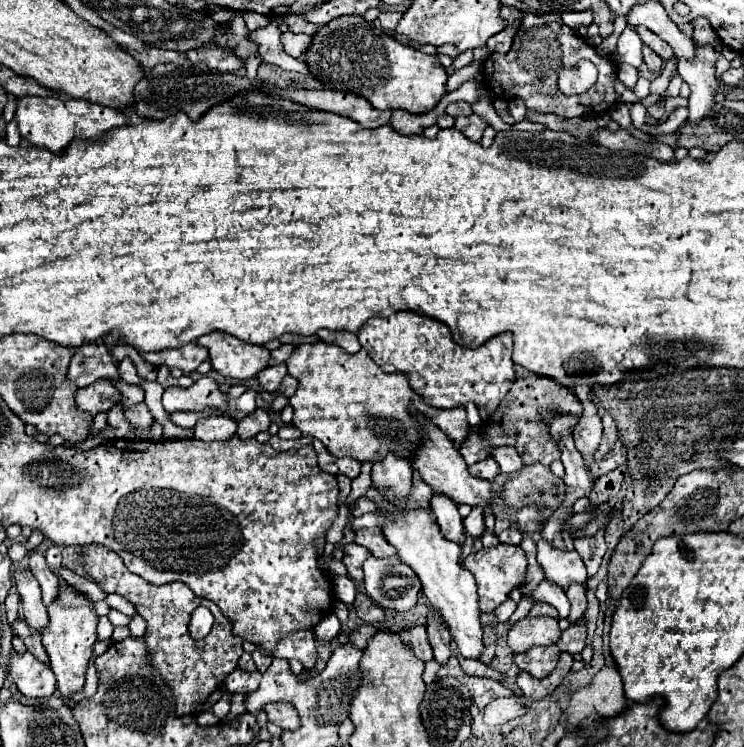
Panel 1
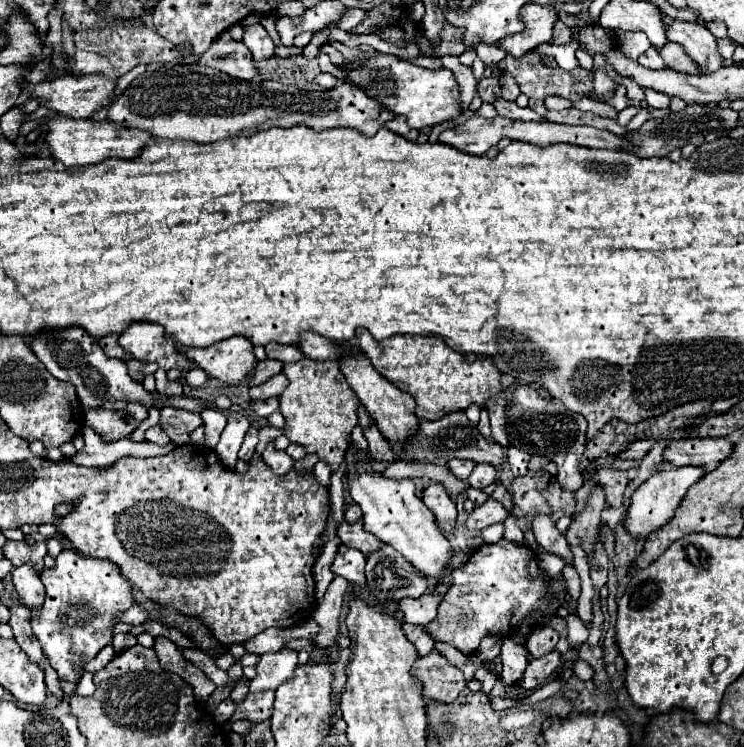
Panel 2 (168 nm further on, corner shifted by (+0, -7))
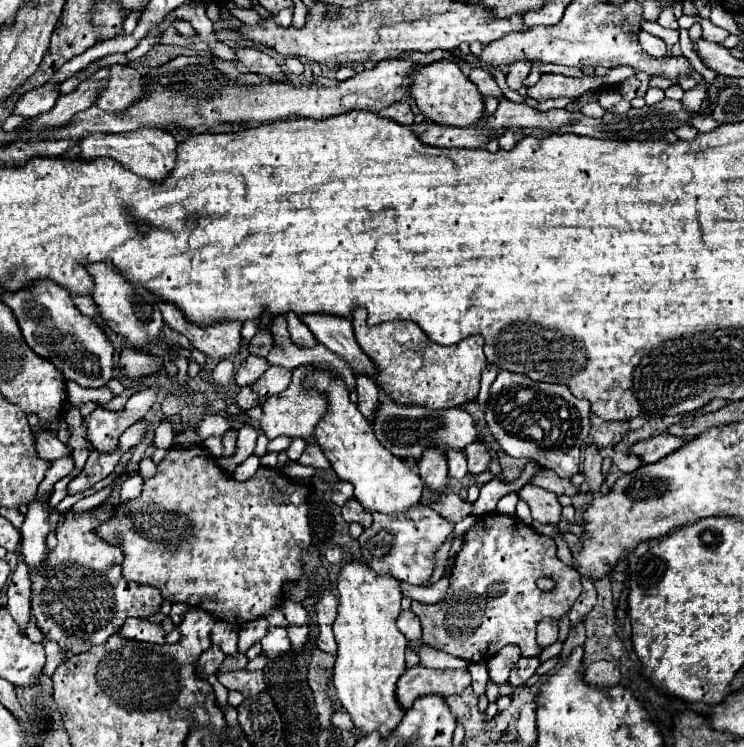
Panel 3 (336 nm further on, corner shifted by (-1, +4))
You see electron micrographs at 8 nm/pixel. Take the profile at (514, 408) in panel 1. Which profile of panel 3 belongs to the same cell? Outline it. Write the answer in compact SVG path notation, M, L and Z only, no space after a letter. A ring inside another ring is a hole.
M449 448L447 450L447 466L449 466L449 476L451 478L463 478L467 474L467 460L465 454L459 450Z

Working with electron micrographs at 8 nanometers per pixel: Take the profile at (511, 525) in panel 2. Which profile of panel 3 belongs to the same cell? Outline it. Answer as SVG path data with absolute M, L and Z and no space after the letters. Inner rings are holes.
M515 492L503 496L503 498L499 500L499 504L497 504L497 512L507 514L507 516L515 516L515 504L517 504L517 500L519 500L519 498L517 498Z

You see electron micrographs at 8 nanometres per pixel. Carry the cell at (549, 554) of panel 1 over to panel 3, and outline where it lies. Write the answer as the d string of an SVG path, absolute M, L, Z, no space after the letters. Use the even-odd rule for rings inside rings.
M525 484L521 490L517 490L517 496L525 500L531 508L531 516L539 522L553 522L557 524L561 518L561 504L557 502L557 494L547 492L539 486Z

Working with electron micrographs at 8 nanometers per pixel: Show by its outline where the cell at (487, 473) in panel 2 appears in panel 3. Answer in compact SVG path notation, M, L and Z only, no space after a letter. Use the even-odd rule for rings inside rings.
M475 440L475 444L469 444L463 454L467 456L467 464L469 464L469 472L471 474L481 474L489 468L491 462L491 454L487 450L487 446L481 440Z

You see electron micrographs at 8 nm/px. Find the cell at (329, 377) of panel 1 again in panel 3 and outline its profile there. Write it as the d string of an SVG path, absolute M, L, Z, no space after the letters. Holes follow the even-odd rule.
M301 366L297 370L293 370L293 382L287 390L283 390L279 396L271 396L263 402L263 416L259 420L261 430L269 436L269 438L277 438L277 436L291 436L291 438L309 438L317 426L317 422L323 418L325 410L327 410L327 398L315 390L307 392L303 388L303 376L307 372L307 368L311 366Z

